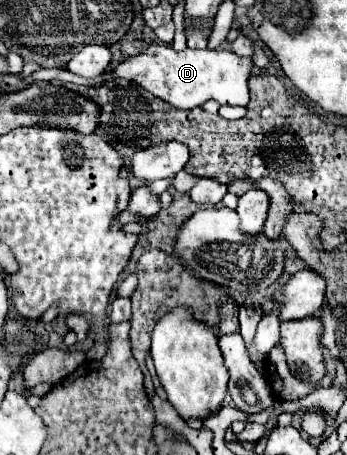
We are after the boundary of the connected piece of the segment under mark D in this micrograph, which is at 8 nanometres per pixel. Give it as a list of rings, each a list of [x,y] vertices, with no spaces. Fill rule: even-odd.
[[[160,44],[160,46],[148,46],[144,52],[126,58],[112,71],[110,77],[97,76],[94,78],[84,78],[75,75],[65,68],[40,68],[30,76],[26,77],[26,87],[38,81],[58,80],[62,83],[70,82],[77,85],[92,87],[95,83],[105,83],[115,78],[126,78],[144,90],[152,92],[160,100],[192,110],[202,106],[206,100],[216,100],[220,104],[230,104],[230,106],[246,106],[248,104],[248,78],[250,78],[250,68],[252,60],[236,56],[230,50],[192,50],[186,48],[184,52],[176,52],[172,46]]]

